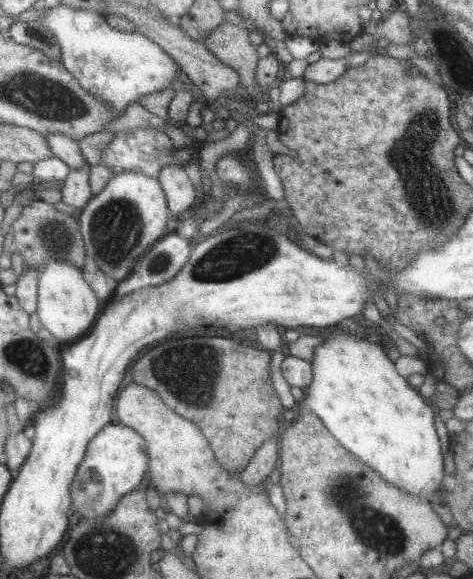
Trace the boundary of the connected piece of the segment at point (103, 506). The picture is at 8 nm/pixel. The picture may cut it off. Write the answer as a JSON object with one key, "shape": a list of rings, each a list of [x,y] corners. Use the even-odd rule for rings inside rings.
{"shape":[[[108,423],[94,436],[88,443],[86,456],[78,467],[78,476],[72,483],[72,502],[78,518],[98,519],[108,512],[112,512],[117,505],[118,500],[124,495],[128,495],[138,489],[140,482],[144,480],[144,474],[149,467],[149,456],[147,454],[147,442],[133,428],[125,424]],[[91,474],[94,479],[101,482],[101,493],[99,497],[93,499],[89,497],[84,490],[83,478]]]}

